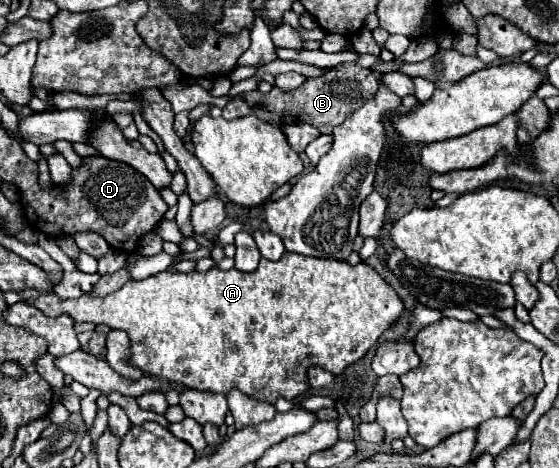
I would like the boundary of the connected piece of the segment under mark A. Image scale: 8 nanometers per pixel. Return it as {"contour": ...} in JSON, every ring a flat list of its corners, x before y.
{"contour":[[285,252,281,260,277,262,269,262,265,258,261,258,259,266,255,272,239,272,239,270,229,270,229,272,223,272,219,270,217,266,207,270,207,272,189,272,189,274,183,274,183,272,159,272,159,274,153,274,145,280,129,280,125,282,123,288,119,288,117,292,111,292,107,294,105,298,93,298,89,294,83,294,81,298,77,300,59,300,55,294,47,294,47,296,41,296,37,300,29,300,29,304,37,306,41,312,45,312,47,316,61,316,61,314,67,314,71,316,73,320,77,322,91,322,91,324,107,324,109,328,115,328,115,330,125,330,129,334,129,340,131,340,131,364,139,366,145,374,153,374,153,376,159,376,159,378,167,378,167,380,175,380,175,382,181,382,183,386,189,386,189,388,197,388,197,390,203,390,203,392,219,392,219,394,227,394,231,388,239,388,243,394,251,396,251,398,257,398,257,400,265,400,265,402,271,402,275,404,277,398,287,398,287,400,293,400,293,398,299,398,307,388,309,388,309,382,307,382,307,370,311,366,321,366,325,370,329,370,331,374,341,374,349,364,357,362,359,358,365,356,365,352,373,346,373,342,377,342,377,338,401,316,403,312,403,302,401,298,393,292,393,288,367,264,359,262,355,266,349,266,347,262,341,262,341,260,327,260,327,258,307,258,307,256,301,256,301,254,291,254,291,252]]}

